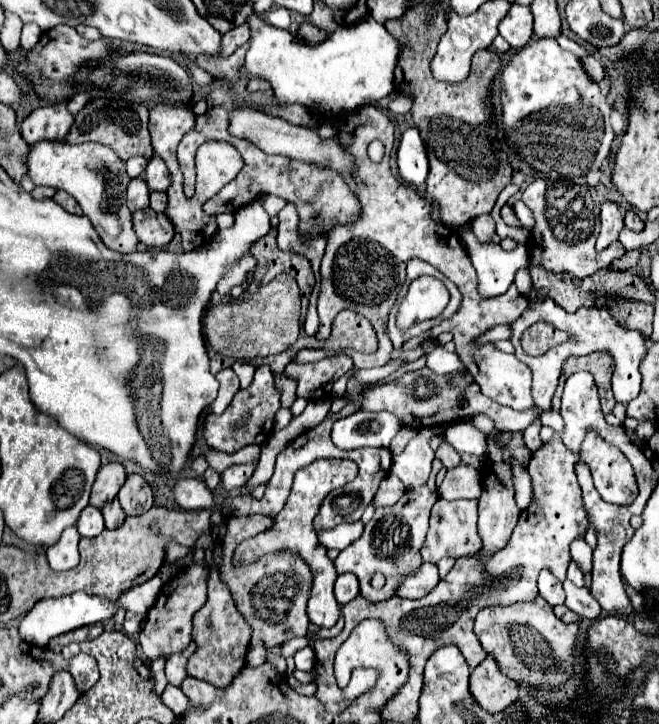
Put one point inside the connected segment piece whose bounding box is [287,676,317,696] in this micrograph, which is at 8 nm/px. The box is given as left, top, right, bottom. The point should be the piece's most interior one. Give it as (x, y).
(309, 689)

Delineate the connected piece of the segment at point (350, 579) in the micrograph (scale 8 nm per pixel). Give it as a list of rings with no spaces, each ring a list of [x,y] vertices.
[[[341,574],[335,582],[335,598],[343,606],[359,594],[359,582],[355,574]]]

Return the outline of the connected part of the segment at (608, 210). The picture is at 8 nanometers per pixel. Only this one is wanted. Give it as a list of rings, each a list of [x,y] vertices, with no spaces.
[[[605,202],[601,206],[601,232],[597,238],[597,250],[605,250],[611,242],[617,240],[623,228],[623,212],[615,202]]]

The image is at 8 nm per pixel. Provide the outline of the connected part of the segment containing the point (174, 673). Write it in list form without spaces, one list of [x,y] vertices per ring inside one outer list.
[[[195,644],[187,646],[187,650],[183,650],[181,654],[173,654],[171,658],[167,658],[167,666],[165,666],[165,674],[167,674],[167,682],[173,686],[179,686],[187,674],[185,674],[185,664],[189,660],[189,656],[195,652]]]

